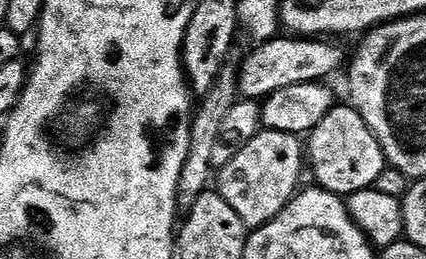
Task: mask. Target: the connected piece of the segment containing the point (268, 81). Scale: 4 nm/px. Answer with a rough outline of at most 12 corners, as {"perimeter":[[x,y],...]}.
{"perimeter":[[278,35],[239,69],[243,99],[322,82],[343,61],[323,39]]}

